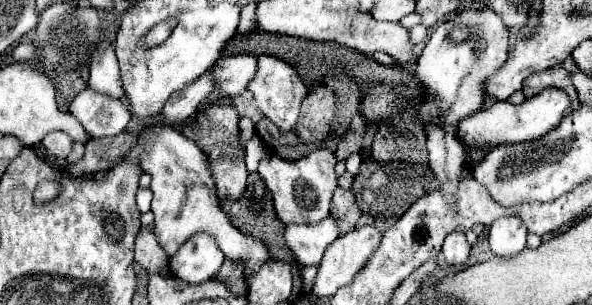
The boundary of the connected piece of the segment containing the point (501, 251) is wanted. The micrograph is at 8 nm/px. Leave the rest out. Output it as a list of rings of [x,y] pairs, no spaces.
[[[498,218],[490,226],[490,248],[496,256],[514,256],[526,246],[526,226],[520,218]]]

